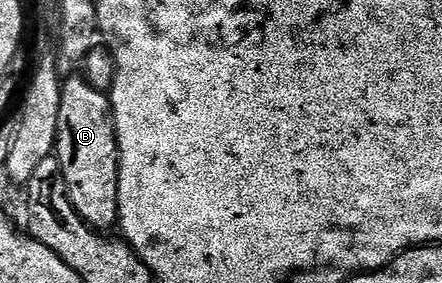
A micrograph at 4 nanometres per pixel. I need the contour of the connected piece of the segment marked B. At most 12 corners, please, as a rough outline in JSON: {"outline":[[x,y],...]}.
{"outline":[[61,86],[55,156],[92,229],[118,224],[113,102]]}

